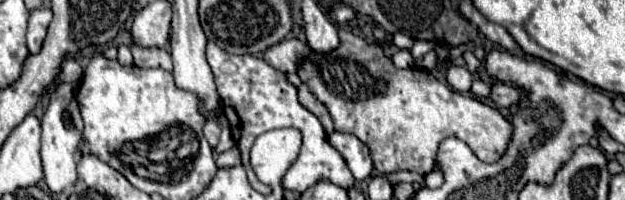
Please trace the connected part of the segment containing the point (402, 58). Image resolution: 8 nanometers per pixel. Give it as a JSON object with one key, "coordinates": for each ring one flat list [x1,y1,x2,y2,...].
{"coordinates":[[399,50,391,56,391,62,397,66,397,68,411,68,413,66,413,58,409,54,409,50]]}

